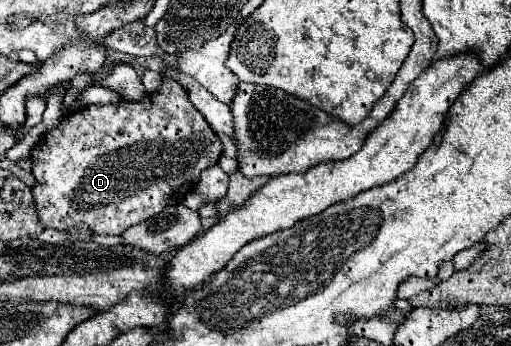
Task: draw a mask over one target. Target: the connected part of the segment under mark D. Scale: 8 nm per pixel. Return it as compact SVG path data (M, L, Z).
M163 78L161 90L147 94L139 102L123 100L119 104L87 106L65 116L57 128L39 138L31 152L33 176L37 180L31 192L39 222L45 228L71 230L87 226L93 234L119 236L127 226L139 224L167 206L181 204L199 180L199 174L217 164L219 156L221 142L207 120L187 100L185 88L171 78Z

